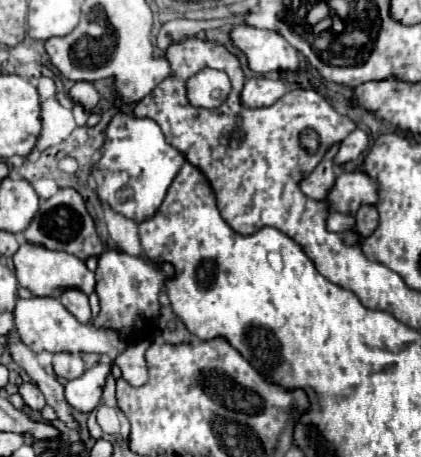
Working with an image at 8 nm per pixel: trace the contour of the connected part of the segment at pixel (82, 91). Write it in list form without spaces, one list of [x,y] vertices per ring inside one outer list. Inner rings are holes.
[[[75,82],[75,86],[69,90],[69,96],[75,104],[79,104],[87,114],[93,112],[93,108],[99,102],[99,92],[91,82]]]

